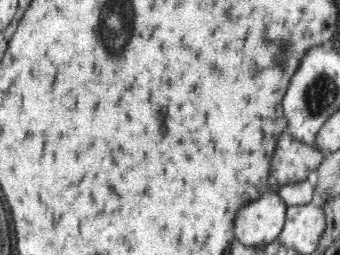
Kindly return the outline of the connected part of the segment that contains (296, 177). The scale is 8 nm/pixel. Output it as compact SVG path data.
M285 132L278 138L271 157L271 174L276 177L277 187L299 182L316 171L322 161L320 150Z

